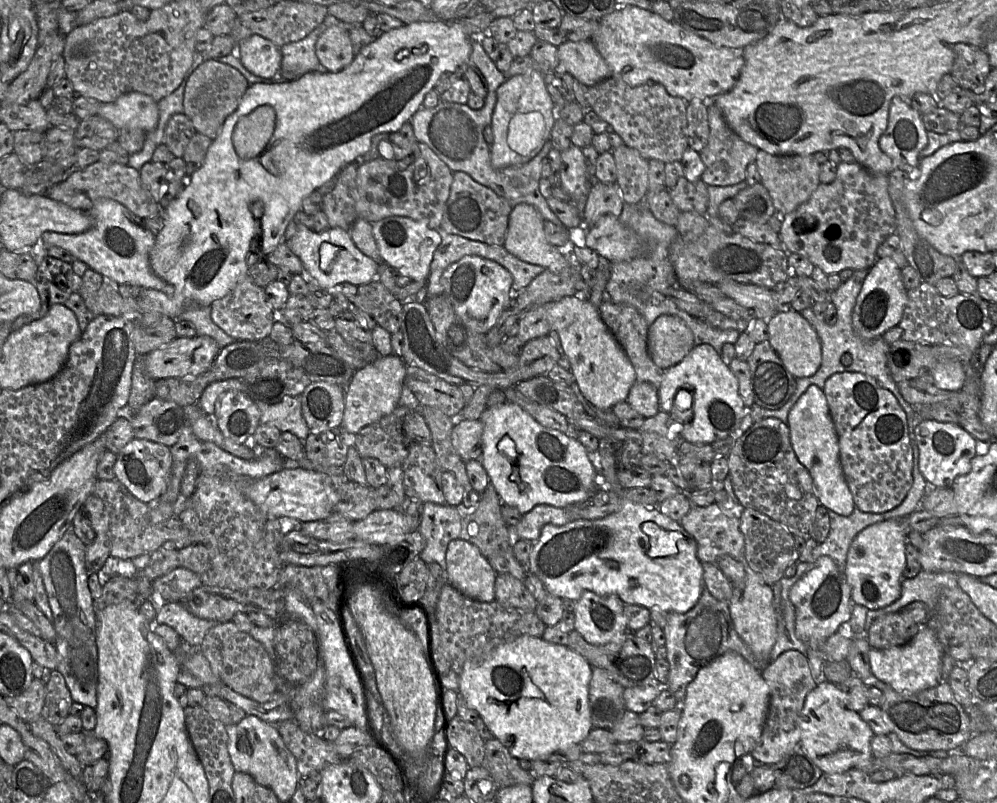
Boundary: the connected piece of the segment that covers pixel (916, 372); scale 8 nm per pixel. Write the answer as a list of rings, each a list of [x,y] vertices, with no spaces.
[[[863,269],[863,270],[855,270],[854,273],[852,274],[852,276],[847,281],[842,282],[841,285],[836,290],[830,292],[829,299],[835,305],[835,307],[837,309],[837,321],[836,321],[835,324],[830,325],[830,324],[824,322],[822,319],[818,318],[814,314],[814,312],[813,312],[813,310],[812,310],[811,307],[806,308],[805,310],[800,311],[800,313],[802,314],[802,316],[812,325],[812,327],[816,330],[816,332],[818,334],[818,337],[819,337],[820,343],[821,343],[821,349],[822,349],[822,361],[821,361],[821,365],[819,367],[818,371],[813,376],[804,377],[804,378],[796,378],[796,390],[795,390],[794,394],[792,395],[792,397],[801,397],[802,394],[805,392],[805,390],[810,385],[816,385],[820,389],[823,390],[823,388],[825,386],[825,382],[826,382],[826,380],[829,377],[831,377],[832,375],[834,375],[836,373],[841,373],[841,372],[846,372],[846,371],[849,371],[849,372],[859,372],[859,373],[865,374],[867,376],[870,376],[873,379],[875,379],[882,387],[884,387],[887,390],[889,390],[890,392],[892,392],[895,395],[895,397],[902,397],[902,395],[900,394],[900,391],[898,389],[898,386],[897,386],[898,382],[901,382],[901,381],[910,381],[912,379],[915,379],[917,376],[919,376],[921,374],[921,372],[931,371],[931,369],[933,368],[933,366],[937,362],[939,362],[939,361],[942,361],[942,360],[958,360],[961,363],[965,364],[965,363],[969,363],[969,361],[972,359],[972,364],[973,364],[973,355],[972,355],[972,353],[969,350],[961,350],[959,347],[954,346],[954,345],[935,345],[935,346],[932,346],[932,345],[921,345],[921,344],[918,344],[918,343],[913,343],[913,342],[904,341],[904,340],[899,340],[899,341],[896,341],[895,343],[889,345],[886,341],[883,340],[883,338],[877,338],[877,339],[873,339],[873,340],[865,340],[865,339],[862,339],[861,337],[859,337],[855,333],[854,328],[853,328],[852,313],[853,313],[854,306],[856,304],[857,297],[858,297],[858,295],[860,293],[860,290],[862,288],[863,282],[865,280],[866,276],[867,276],[867,273],[868,273],[868,270],[865,270],[865,269]]]

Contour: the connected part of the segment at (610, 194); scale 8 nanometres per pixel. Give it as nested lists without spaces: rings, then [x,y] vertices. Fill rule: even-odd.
[[[593,181],[586,204],[581,213],[582,224],[590,227],[602,216],[620,217],[624,207],[624,199],[619,186]]]

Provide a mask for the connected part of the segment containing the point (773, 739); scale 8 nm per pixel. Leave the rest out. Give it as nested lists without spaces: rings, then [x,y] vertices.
[[[797,650],[785,651],[775,660],[769,661],[761,670],[761,674],[769,687],[770,700],[762,735],[750,754],[763,764],[777,764],[800,745],[801,712],[806,697],[818,684],[812,677],[807,657]]]

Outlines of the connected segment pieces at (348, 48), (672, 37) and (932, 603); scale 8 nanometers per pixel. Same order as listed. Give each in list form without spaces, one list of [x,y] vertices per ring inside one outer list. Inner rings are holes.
[[[332,25],[317,39],[316,55],[329,72],[347,67],[355,57],[355,49],[347,29]]]
[[[631,5],[619,6],[599,22],[600,27],[592,41],[608,64],[610,77],[622,79],[631,86],[647,83],[661,84],[671,96],[680,97],[688,103],[693,100],[707,103],[713,101],[716,96],[730,91],[737,82],[744,65],[744,58],[739,50],[717,46],[650,10]]]
[[[921,571],[911,579],[904,579],[899,599],[891,605],[878,610],[869,610],[866,618],[866,629],[881,616],[889,613],[901,612],[913,602],[922,602],[929,609],[929,616],[935,615],[941,591],[944,588],[958,587],[956,573]]]

